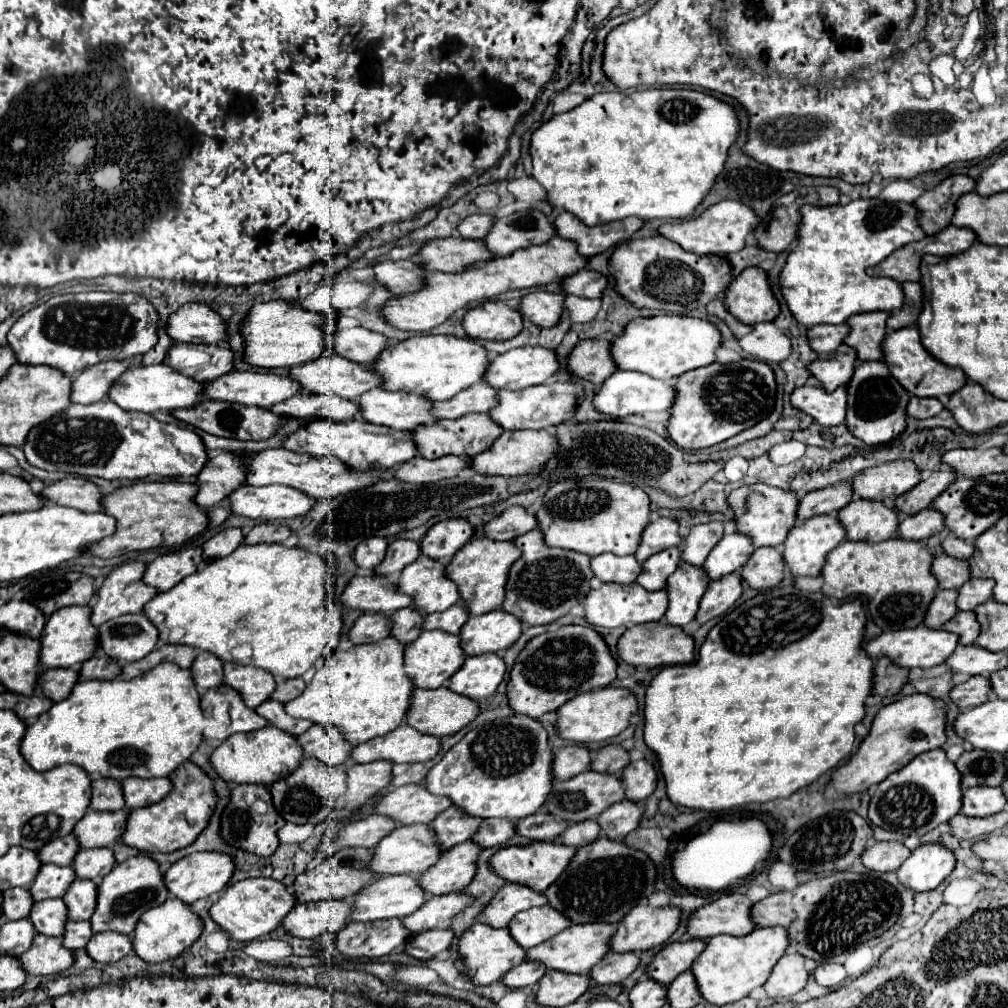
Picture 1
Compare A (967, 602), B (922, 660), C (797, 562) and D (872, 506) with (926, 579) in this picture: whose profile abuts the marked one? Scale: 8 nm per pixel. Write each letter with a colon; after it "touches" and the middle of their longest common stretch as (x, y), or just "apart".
A: apart
B: touches (903, 628)
C: touches (827, 556)
D: touches (869, 541)

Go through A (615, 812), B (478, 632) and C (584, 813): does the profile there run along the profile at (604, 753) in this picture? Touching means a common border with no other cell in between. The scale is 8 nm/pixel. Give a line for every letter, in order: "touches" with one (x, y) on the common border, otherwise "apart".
A: apart
B: apart
C: touches (604, 773)

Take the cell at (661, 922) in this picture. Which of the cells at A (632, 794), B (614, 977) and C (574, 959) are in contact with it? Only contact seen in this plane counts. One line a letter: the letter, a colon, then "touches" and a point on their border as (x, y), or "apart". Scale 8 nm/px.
A: apart
B: touches (624, 951)
C: touches (611, 937)

